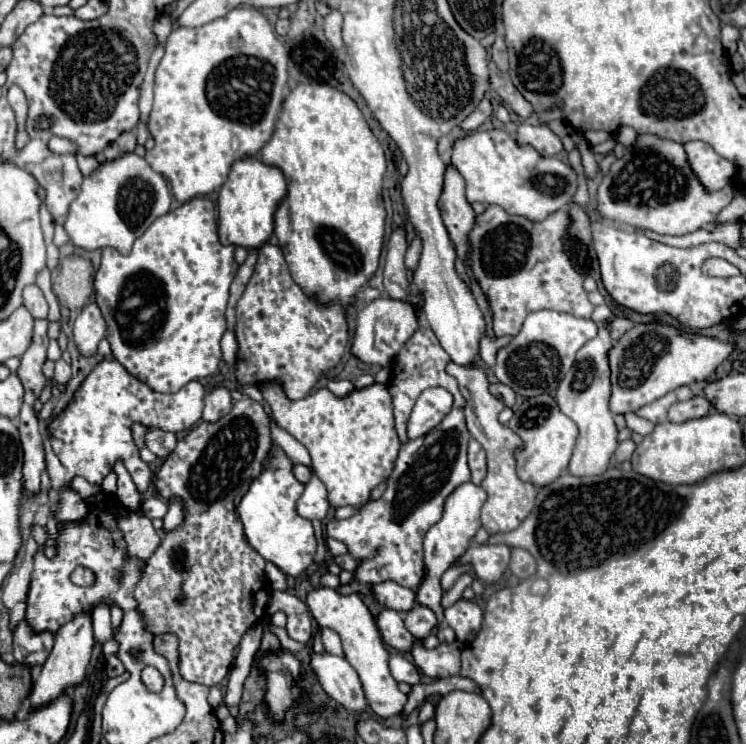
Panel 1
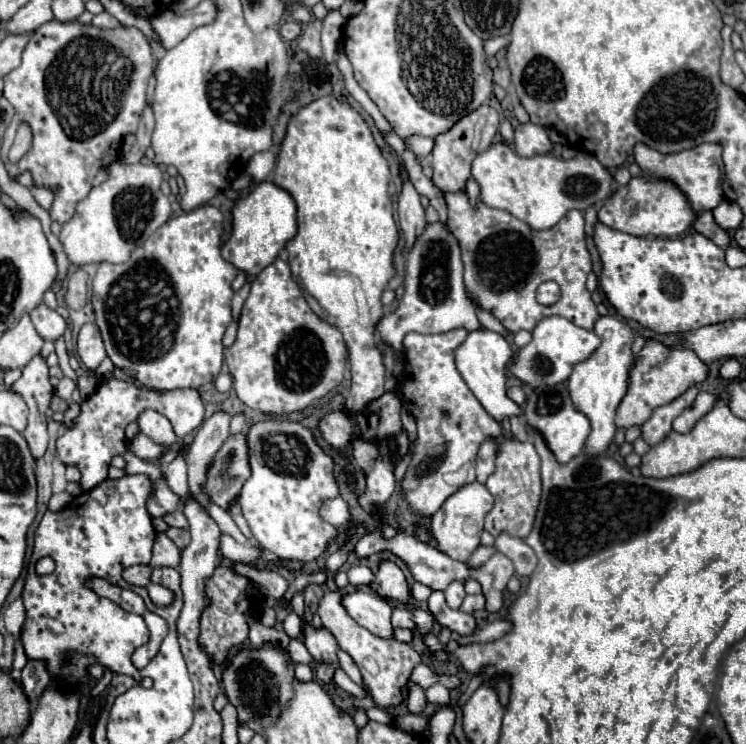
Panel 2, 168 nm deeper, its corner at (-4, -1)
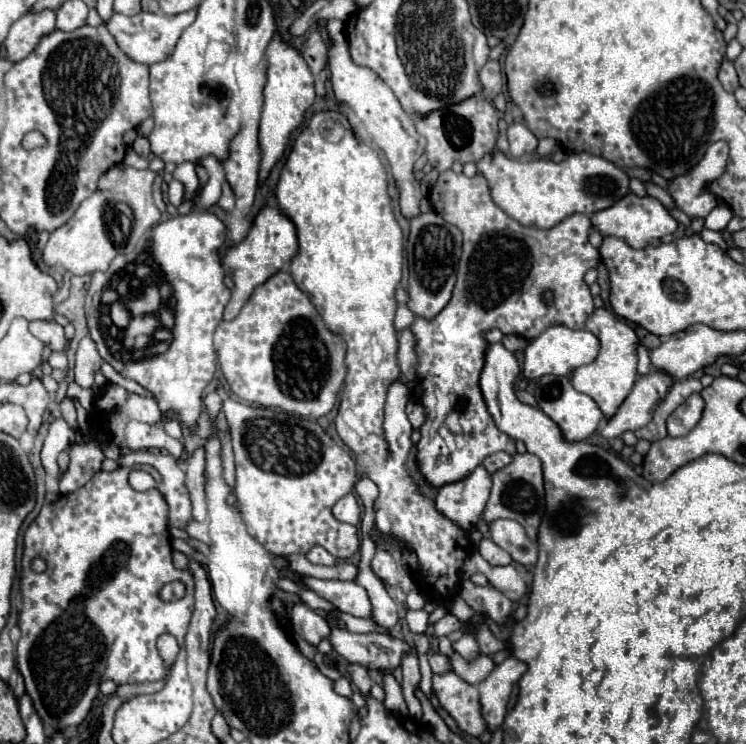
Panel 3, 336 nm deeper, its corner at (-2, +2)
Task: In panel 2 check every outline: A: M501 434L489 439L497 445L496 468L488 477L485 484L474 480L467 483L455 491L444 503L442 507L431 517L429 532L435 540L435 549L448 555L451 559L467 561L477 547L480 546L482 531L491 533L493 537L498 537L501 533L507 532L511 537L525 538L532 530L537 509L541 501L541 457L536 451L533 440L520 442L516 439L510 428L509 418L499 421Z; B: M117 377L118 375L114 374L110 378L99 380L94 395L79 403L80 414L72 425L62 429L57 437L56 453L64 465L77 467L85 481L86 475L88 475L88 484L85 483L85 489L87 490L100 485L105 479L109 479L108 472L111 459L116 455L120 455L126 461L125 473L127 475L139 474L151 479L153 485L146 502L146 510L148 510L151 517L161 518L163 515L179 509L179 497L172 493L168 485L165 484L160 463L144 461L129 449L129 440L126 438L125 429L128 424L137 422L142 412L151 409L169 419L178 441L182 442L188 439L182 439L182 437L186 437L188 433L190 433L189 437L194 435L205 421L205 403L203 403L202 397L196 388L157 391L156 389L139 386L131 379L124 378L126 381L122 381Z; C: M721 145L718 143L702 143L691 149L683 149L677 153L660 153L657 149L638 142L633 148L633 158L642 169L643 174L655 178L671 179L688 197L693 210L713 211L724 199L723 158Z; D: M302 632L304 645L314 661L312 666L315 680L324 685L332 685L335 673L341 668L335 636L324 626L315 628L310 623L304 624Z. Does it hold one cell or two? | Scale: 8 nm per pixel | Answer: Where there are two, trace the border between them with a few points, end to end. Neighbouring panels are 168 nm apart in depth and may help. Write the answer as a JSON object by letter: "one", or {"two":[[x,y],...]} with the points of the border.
{"A":{"two":[[485,484],[493,499],[491,508],[483,519],[482,527],[485,530]]},"B":"one","C":"one","D":"one"}

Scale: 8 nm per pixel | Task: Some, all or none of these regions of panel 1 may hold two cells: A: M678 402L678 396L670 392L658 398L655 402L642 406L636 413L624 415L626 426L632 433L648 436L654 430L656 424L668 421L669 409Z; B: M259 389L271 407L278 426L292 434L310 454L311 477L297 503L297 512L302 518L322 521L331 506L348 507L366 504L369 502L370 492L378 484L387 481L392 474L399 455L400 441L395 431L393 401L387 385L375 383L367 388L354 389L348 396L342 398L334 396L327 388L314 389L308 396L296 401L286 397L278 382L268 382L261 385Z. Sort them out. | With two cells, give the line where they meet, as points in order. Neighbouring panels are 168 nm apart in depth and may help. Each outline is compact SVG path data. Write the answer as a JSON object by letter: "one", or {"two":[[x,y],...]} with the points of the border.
{"A":{"two":[[634,413],[644,418],[654,425]]},"B":{"two":[[312,472],[325,487],[327,500],[331,505]]}}

